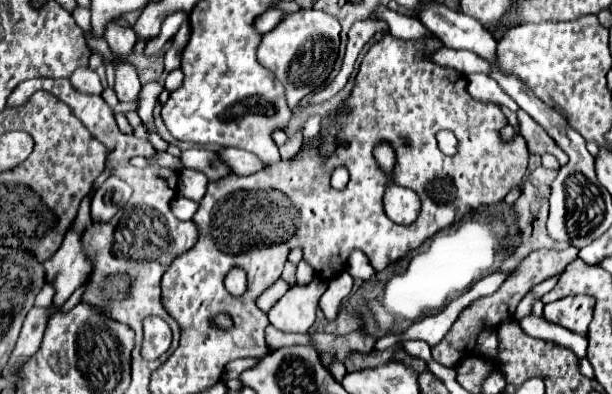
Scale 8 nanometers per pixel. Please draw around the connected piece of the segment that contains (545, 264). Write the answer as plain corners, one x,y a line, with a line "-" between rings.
573,246
565,248
565,250
535,250
531,252
517,268
515,268
515,276
511,276
505,286
501,286
495,294
491,296
485,296
485,298
479,298
475,300
473,304
469,304
461,314
459,318
455,320
455,324
451,326
451,330
445,334
445,338
431,348
431,354
433,354
433,360
443,364
443,366
457,366
459,360
463,360
465,356
471,356
473,354
473,348
475,348
475,340
477,340
477,334
479,334
479,328
483,322
487,322
489,326
499,326
503,320
511,320
513,314
515,314
515,308
517,304
523,300
523,296
539,282
543,282
545,278
553,276
553,274
559,274
565,270
567,262
573,262
577,258
577,252

